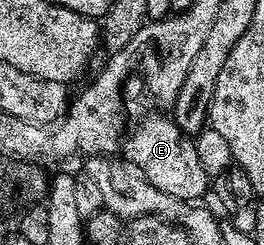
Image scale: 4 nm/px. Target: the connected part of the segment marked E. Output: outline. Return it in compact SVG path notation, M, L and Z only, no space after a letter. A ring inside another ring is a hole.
M155 113L148 119L143 119L126 136L125 151L126 158L135 164L143 172L145 178L153 185L173 197L188 201L199 201L203 194L208 194L209 177L205 169L201 169L201 160L197 158L197 149L192 136L182 131L174 118L165 116L163 113ZM131 135L131 136L130 136Z

